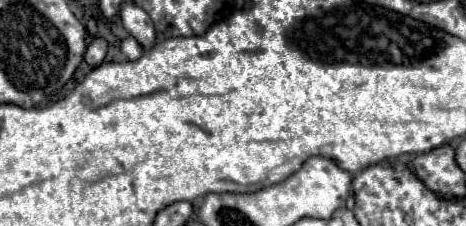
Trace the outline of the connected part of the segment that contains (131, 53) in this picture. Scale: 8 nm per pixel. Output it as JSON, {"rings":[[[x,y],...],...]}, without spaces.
{"rings":[[[126,37],[126,39],[120,43],[120,51],[122,51],[122,55],[124,55],[128,61],[136,61],[136,59],[142,55],[142,47],[140,47],[140,43],[138,43],[134,37]]]}

